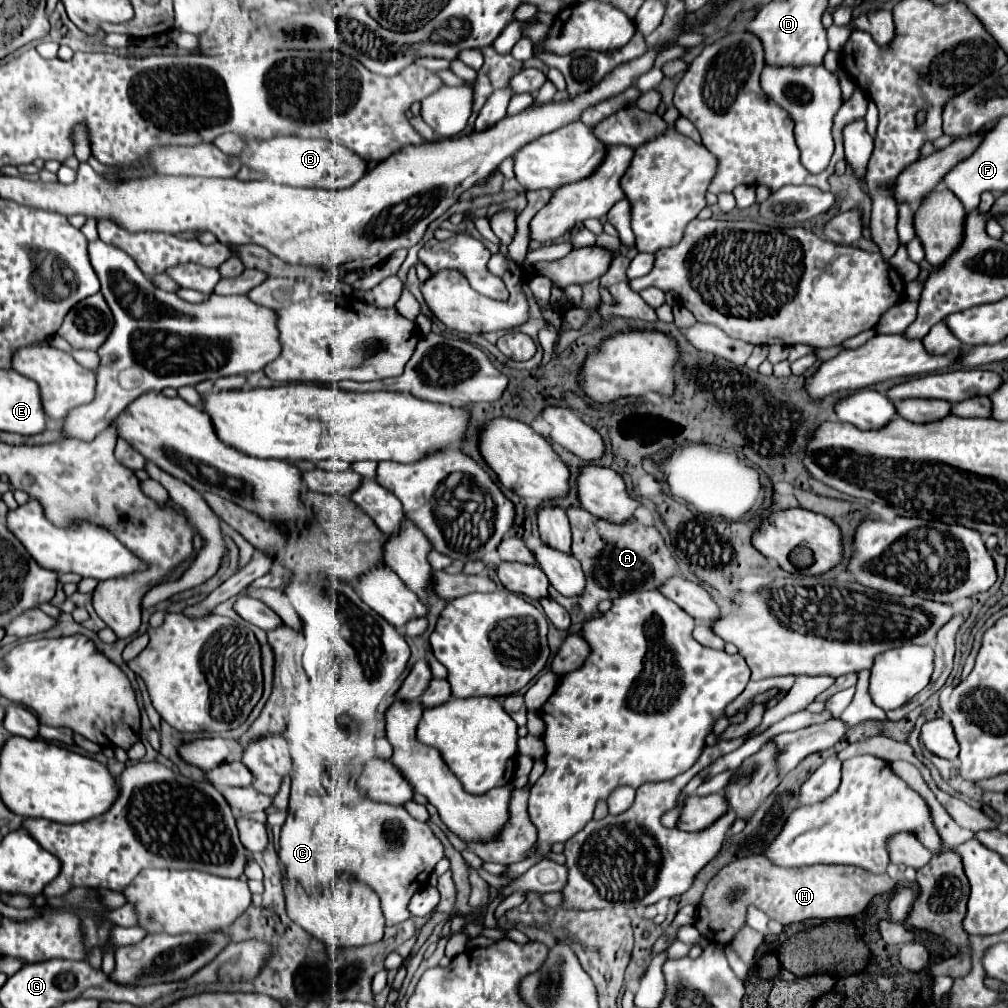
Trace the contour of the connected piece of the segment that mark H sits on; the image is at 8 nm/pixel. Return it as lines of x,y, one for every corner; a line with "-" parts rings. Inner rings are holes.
752,855
722,867
710,879
698,903
698,919
694,927
700,931
702,937
720,945
730,945
738,931
746,927
748,905
758,907
770,919
776,919
782,925
790,925
806,919
844,919
858,915
876,895
888,893
892,889
894,879
890,879
886,873
876,875
850,865
810,865
794,869
774,865
764,855
-
732,889
744,889
744,893
732,905
726,905
726,895

